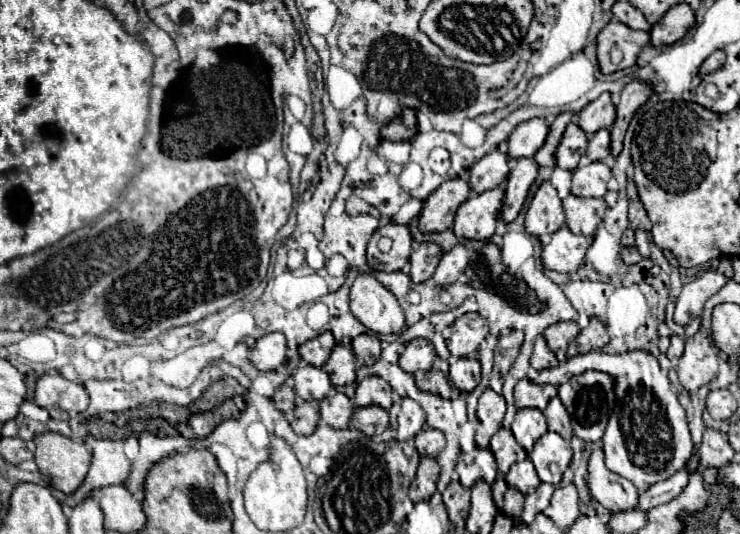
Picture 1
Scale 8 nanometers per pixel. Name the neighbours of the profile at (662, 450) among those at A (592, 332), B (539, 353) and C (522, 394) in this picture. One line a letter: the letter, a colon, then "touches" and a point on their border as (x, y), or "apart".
A: touches (584, 352)
B: touches (546, 368)
C: touches (544, 384)

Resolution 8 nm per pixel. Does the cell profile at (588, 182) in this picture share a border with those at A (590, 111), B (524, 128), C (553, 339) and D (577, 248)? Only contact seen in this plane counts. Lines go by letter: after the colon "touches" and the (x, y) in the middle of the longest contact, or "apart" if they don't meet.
A: apart
B: apart
C: apart
D: apart

